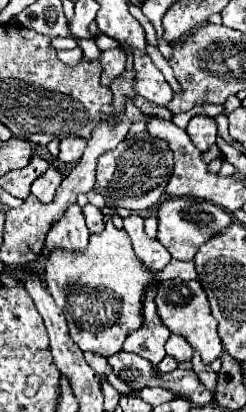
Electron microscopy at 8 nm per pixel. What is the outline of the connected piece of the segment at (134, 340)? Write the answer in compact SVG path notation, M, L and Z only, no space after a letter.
M152 282L142 296L142 326L132 332L123 343L124 352L134 352L138 356L148 358L154 366L166 356L165 344L170 336L170 330L162 324L160 316L156 314L154 296L158 292L158 282Z

